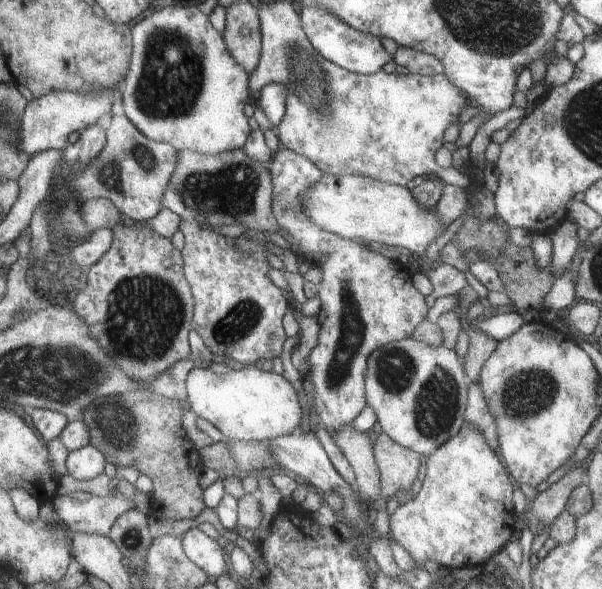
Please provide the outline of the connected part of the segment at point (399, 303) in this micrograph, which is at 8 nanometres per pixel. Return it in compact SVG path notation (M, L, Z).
M281 148L271 160L271 170L275 178L273 212L287 232L285 240L301 252L321 252L329 256L321 268L323 280L319 284L319 344L309 356L311 370L307 374L311 374L313 380L315 404L315 410L309 408L309 432L315 432L315 420L311 418L311 412L317 412L325 430L335 436L367 406L365 380L369 356L381 346L411 338L415 328L425 318L427 306L425 298L409 282L407 270L403 270L399 264L365 250L359 242L345 240L323 230L307 216L303 206L305 192L317 186L325 176L325 172L313 160L293 150Z

